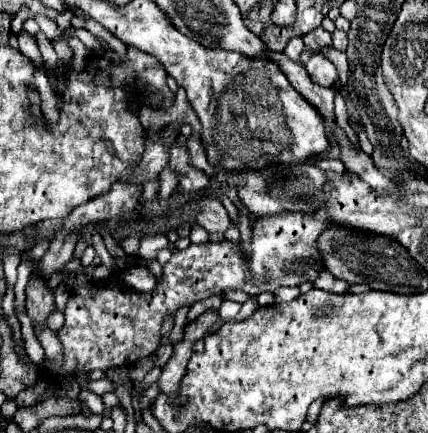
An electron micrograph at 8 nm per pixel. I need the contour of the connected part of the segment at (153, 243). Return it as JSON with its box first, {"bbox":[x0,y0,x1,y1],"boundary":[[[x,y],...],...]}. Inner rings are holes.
{"bbox":[138,235,168,265],"boundary":[[[156,235],[156,237],[144,237],[140,241],[140,251],[138,251],[138,259],[140,265],[146,265],[148,261],[156,261],[158,251],[168,247],[168,239],[164,235]]]}

